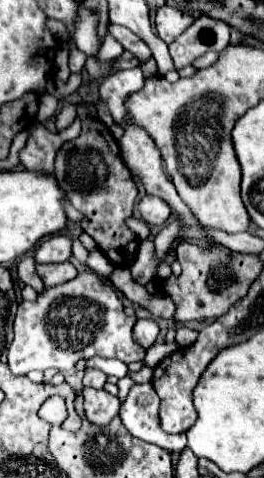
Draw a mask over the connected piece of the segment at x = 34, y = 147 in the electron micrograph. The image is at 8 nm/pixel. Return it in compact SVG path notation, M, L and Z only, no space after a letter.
M76 117L68 128L59 133L50 133L40 123L36 123L34 129L30 131L26 147L20 153L20 165L24 169L52 173L56 151L62 147L62 143L74 140L80 133L81 121L79 117Z

